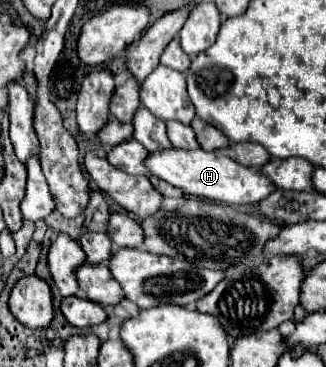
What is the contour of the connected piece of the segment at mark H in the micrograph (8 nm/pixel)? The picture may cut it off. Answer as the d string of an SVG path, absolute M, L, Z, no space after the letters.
M168 148L156 150L146 156L146 168L150 174L166 180L168 184L180 188L186 196L198 196L206 200L218 200L224 204L252 204L264 200L268 194L274 192L274 186L252 168L246 168L228 156L216 156L214 152L204 150L182 150L182 148Z

